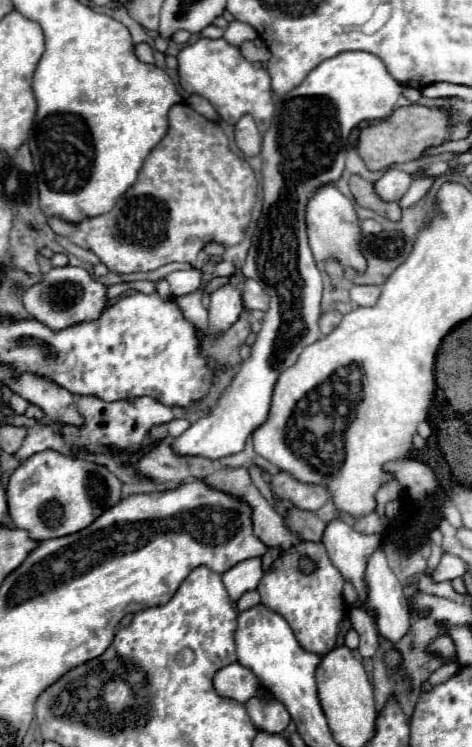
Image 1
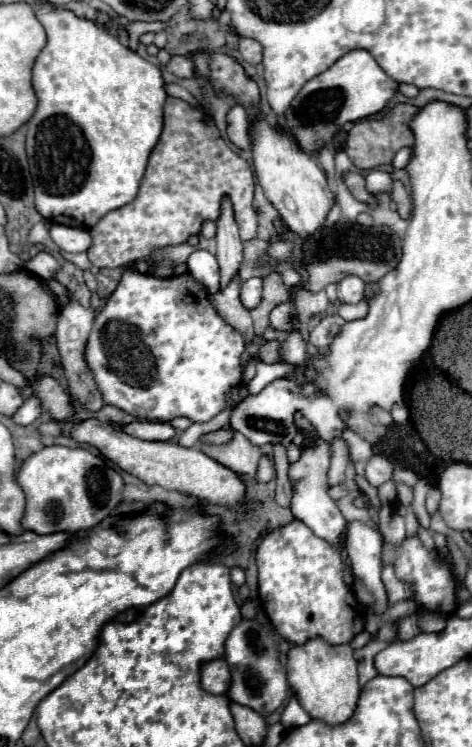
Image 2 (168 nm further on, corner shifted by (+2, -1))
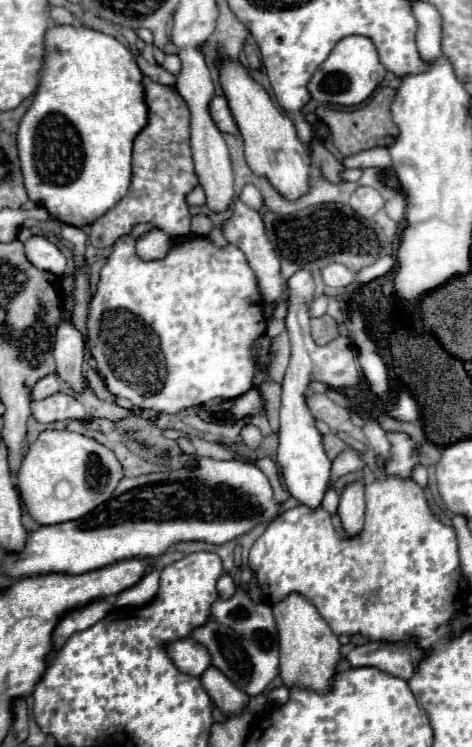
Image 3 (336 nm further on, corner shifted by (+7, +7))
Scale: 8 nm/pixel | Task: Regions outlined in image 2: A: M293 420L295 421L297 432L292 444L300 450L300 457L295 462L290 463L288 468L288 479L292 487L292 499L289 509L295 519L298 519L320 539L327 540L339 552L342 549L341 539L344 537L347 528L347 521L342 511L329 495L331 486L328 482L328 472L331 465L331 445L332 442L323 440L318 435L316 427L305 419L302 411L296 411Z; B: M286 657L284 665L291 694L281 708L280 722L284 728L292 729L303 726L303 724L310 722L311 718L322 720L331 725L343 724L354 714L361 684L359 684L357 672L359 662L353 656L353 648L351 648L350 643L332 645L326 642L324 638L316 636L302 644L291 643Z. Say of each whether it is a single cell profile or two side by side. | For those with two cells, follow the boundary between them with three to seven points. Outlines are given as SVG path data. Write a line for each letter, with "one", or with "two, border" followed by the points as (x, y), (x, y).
A: one
B: two, border (292, 693), (301, 707), (311, 717)

